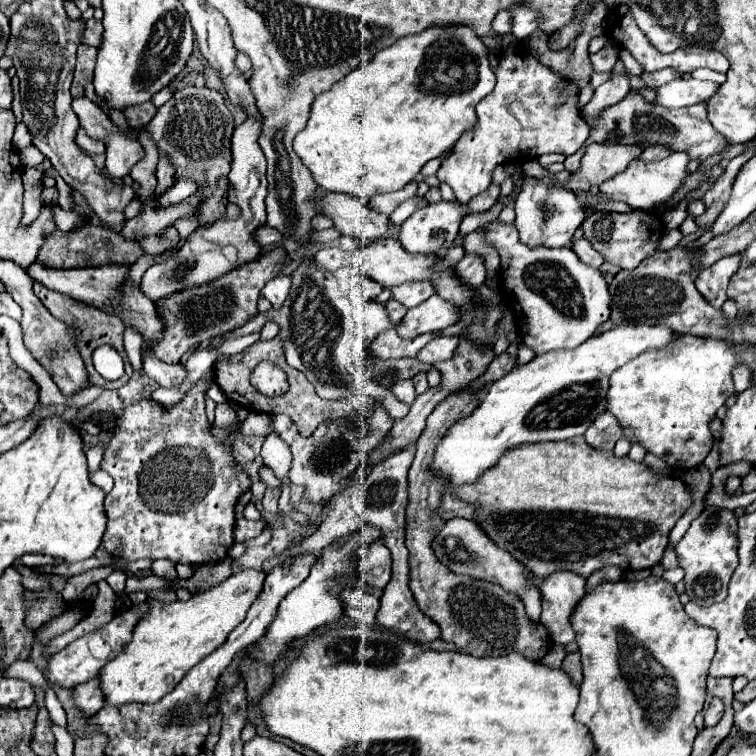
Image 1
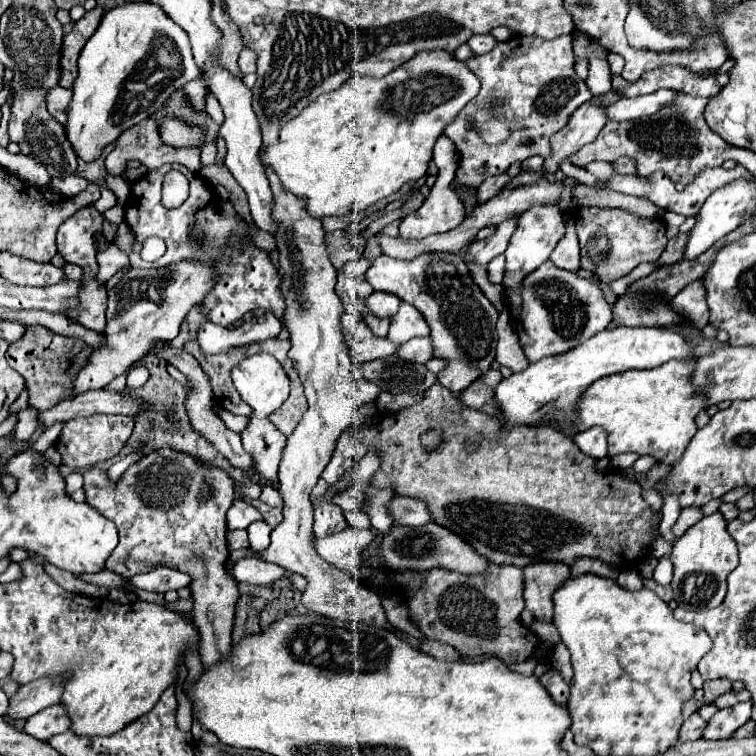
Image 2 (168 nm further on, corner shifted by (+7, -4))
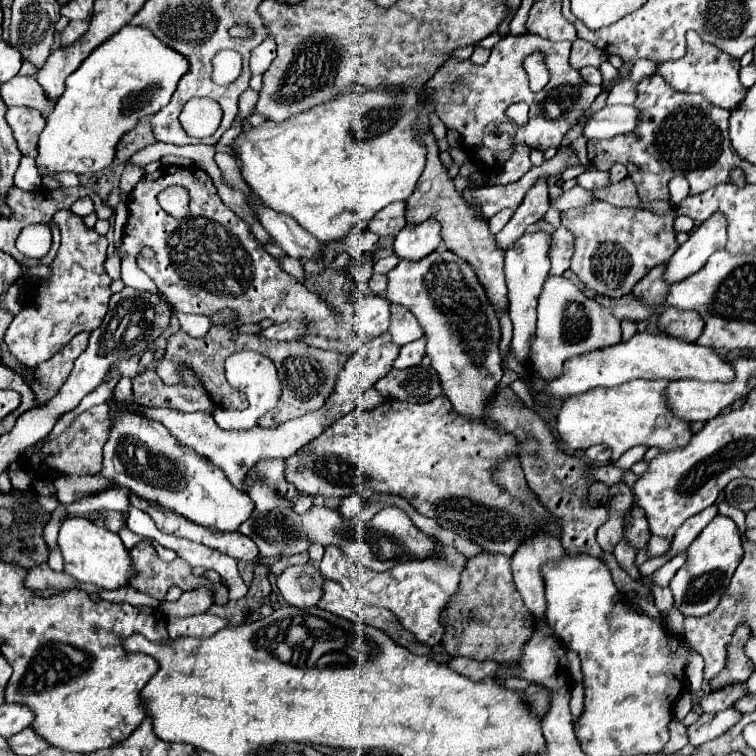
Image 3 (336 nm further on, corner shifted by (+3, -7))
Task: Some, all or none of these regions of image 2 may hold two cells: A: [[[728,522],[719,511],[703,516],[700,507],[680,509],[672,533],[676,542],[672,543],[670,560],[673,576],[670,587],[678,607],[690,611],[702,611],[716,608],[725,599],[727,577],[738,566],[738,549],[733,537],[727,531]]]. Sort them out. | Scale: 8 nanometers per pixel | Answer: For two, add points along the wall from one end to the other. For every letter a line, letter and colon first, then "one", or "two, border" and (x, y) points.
A: two, border (704, 517), (701, 517), (676, 539)

